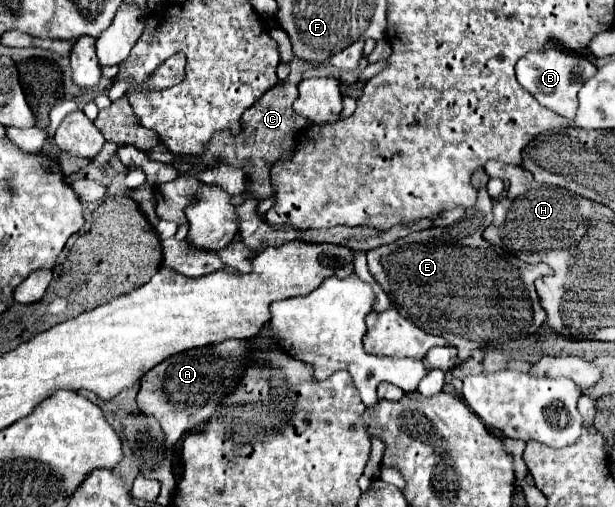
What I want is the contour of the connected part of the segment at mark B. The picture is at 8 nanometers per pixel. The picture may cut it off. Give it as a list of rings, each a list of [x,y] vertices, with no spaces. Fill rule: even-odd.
[[[549,48],[549,50],[525,54],[517,62],[515,72],[517,72],[519,84],[523,88],[527,88],[543,106],[555,110],[557,114],[561,114],[565,118],[573,118],[575,110],[577,110],[577,92],[581,90],[585,80],[589,80],[597,72],[597,68],[583,56],[575,56],[567,50]]]

